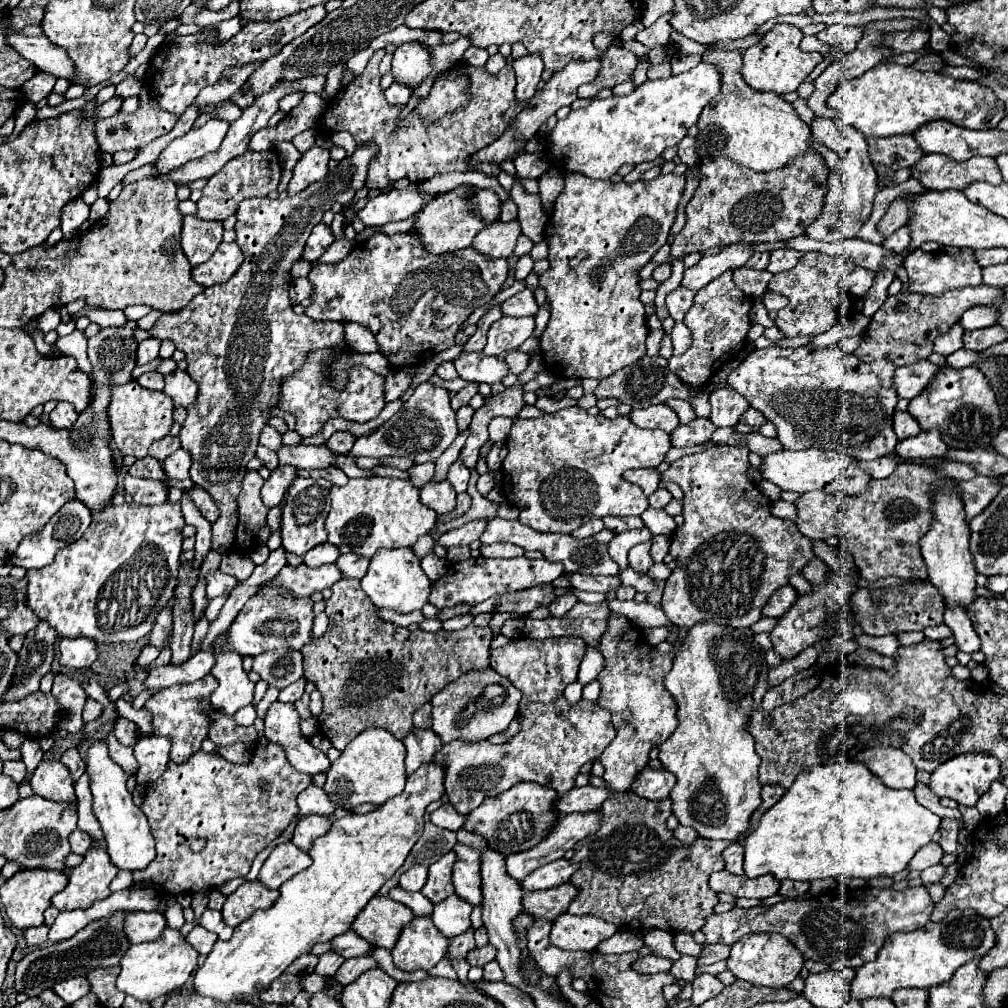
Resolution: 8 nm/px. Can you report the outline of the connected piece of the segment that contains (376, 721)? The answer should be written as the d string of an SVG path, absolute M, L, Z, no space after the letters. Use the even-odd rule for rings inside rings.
M352 578L338 580L332 586L332 596L326 600L326 616L330 618L326 634L306 644L300 652L304 656L304 678L314 682L324 698L318 728L338 750L344 750L354 736L370 726L384 728L404 740L412 728L414 710L430 702L436 692L464 672L490 666L490 628L470 624L458 632L410 632L408 628L392 626L376 616L376 606L360 588L360 582ZM380 656L386 656L386 660L376 660ZM378 662L398 666L398 674L362 672L366 666L376 668Z

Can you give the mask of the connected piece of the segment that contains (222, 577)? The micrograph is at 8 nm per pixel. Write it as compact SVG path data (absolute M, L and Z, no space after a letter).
M216 570L216 572L210 572L204 576L206 578L206 596L208 600L220 596L220 594L230 594L230 588L234 588L238 584L236 578Z

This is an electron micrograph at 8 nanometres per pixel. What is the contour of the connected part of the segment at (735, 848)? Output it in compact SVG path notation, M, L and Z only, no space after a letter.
M734 842L734 844L730 844L726 850L724 850L724 860L726 860L726 870L728 872L732 872L732 874L744 874L744 870L742 870L742 864L744 864L744 848L742 848L742 844L738 844L738 842Z

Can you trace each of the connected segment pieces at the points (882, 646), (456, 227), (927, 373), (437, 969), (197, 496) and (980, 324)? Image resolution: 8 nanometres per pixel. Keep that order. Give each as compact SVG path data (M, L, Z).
M862 632L856 634L856 644L872 648L872 650L876 650L880 654L886 654L886 656L894 656L894 652L900 646L894 634L886 634L886 636L880 636L880 638L874 638L874 636L868 636L868 634L862 634Z
M452 190L452 192L446 192L438 198L434 198L422 212L418 212L416 222L410 228L410 232L414 232L418 236L418 240L426 248L426 252L446 254L446 252L468 248L472 244L474 236L484 226L486 224L482 224L482 220L474 220L474 216L470 216L470 212L466 212L466 196L462 196L462 192Z
M928 360L896 368L894 370L894 388L896 388L898 398L912 400L914 396L918 396L918 392L922 392L922 388L926 388L926 384L930 384L932 376L938 370L940 370L940 366L936 366Z
M443 958L436 966L428 970L430 976L447 977L457 980L457 974L446 958Z
M194 488L194 490L188 490L192 502L196 504L196 508L200 510L200 514L210 522L214 524L218 520L218 506L214 504L214 500L210 498L210 494L206 494L202 488Z
M986 304L986 306L974 306L964 312L960 322L964 324L966 330L976 330L976 328L986 328L996 324L1000 318L1000 310L996 304Z

